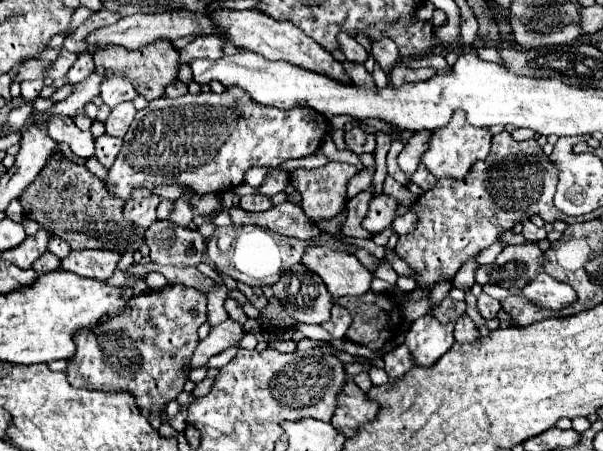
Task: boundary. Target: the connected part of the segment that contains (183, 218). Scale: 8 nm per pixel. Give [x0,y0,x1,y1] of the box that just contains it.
[167,203,192,227]

